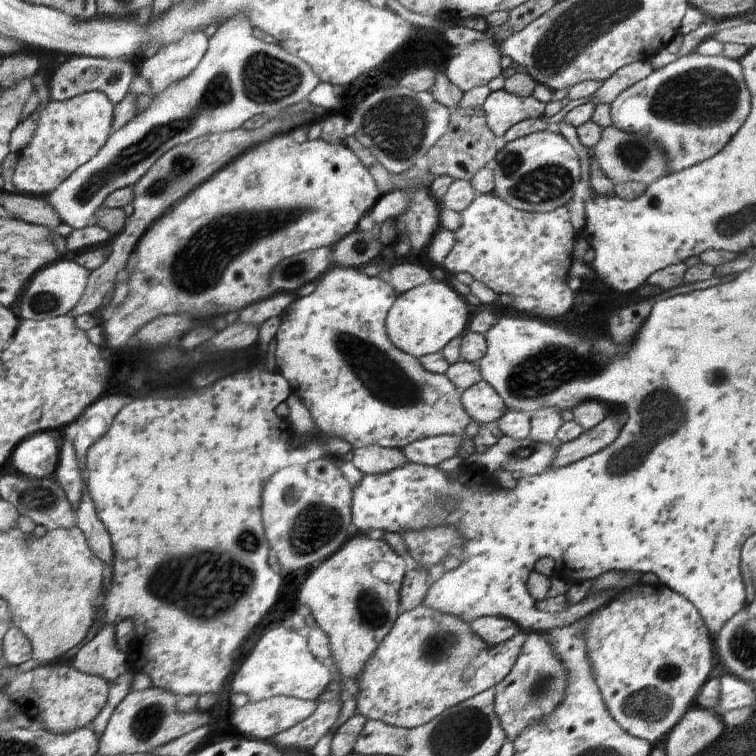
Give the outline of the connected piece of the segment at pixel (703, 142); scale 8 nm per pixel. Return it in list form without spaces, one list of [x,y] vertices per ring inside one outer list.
[[[693,52],[672,60],[660,70],[653,70],[650,76],[618,94],[611,104],[611,120],[614,127],[642,134],[658,142],[668,156],[670,174],[715,156],[738,132],[750,110],[751,95],[745,84],[740,62],[727,58],[706,58]]]

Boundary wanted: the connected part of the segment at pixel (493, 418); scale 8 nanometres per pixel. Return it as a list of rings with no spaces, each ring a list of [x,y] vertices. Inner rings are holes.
[[[484,380],[461,392],[461,404],[472,421],[488,427],[494,425],[508,410],[504,400]]]

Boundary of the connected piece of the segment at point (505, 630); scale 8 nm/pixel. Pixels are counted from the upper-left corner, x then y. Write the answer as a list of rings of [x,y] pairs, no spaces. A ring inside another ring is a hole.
[[[484,616],[471,623],[474,633],[491,646],[497,646],[516,637],[520,628],[503,617]]]

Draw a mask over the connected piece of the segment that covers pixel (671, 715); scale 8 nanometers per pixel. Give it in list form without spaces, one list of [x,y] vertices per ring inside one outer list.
[[[640,581],[634,589],[618,592],[612,602],[604,604],[586,618],[589,622],[583,633],[596,685],[610,715],[625,732],[655,746],[692,706],[714,711],[720,695],[719,678],[708,680],[717,662],[714,636],[688,598],[660,583],[648,585]]]

